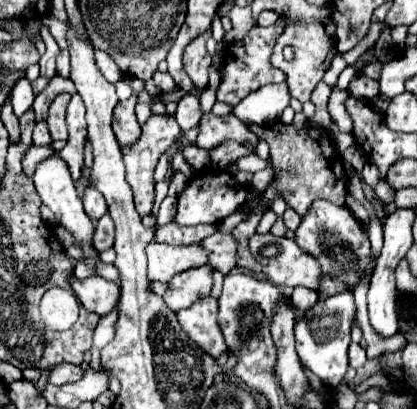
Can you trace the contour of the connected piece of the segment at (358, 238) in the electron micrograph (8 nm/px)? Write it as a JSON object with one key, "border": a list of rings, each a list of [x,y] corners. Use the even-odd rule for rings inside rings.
{"border":[[[315,200],[309,206],[307,214],[301,218],[299,228],[295,230],[295,242],[309,254],[315,254],[315,258],[321,264],[323,278],[321,278],[319,302],[323,302],[325,298],[339,294],[343,290],[355,288],[365,266],[371,262],[369,238],[363,234],[361,226],[353,218],[353,214],[347,210],[347,206],[335,206],[327,200]],[[333,246],[341,246],[345,250],[331,250]]]}

